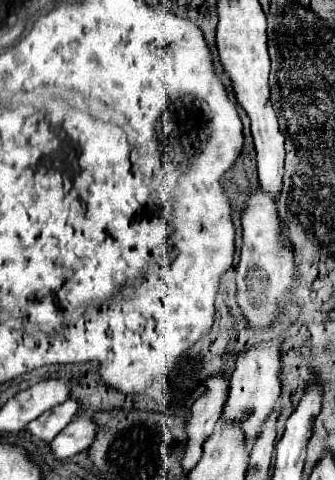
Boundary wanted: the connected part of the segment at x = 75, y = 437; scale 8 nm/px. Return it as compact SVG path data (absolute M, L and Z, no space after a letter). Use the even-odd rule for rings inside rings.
M76 417L48 445L56 459L70 459L92 445L92 435L96 435L94 421L90 417Z

